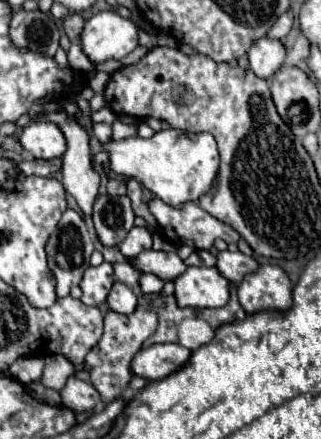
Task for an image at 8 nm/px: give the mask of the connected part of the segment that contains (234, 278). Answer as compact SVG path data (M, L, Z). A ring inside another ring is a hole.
M221 251L217 255L217 269L225 275L233 285L239 285L247 273L257 271L259 261L255 257L243 255L241 251Z

